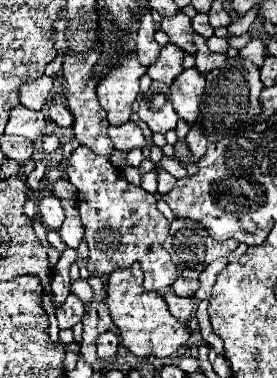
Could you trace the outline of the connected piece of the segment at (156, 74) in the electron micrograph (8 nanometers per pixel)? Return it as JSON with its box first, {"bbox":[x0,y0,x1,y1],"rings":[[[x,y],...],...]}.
{"bbox":[147,44,185,86],"rings":[[[167,44],[161,48],[159,60],[151,68],[147,68],[147,74],[153,80],[169,86],[183,72],[183,56],[185,56],[183,50],[179,50],[173,44]]]}

